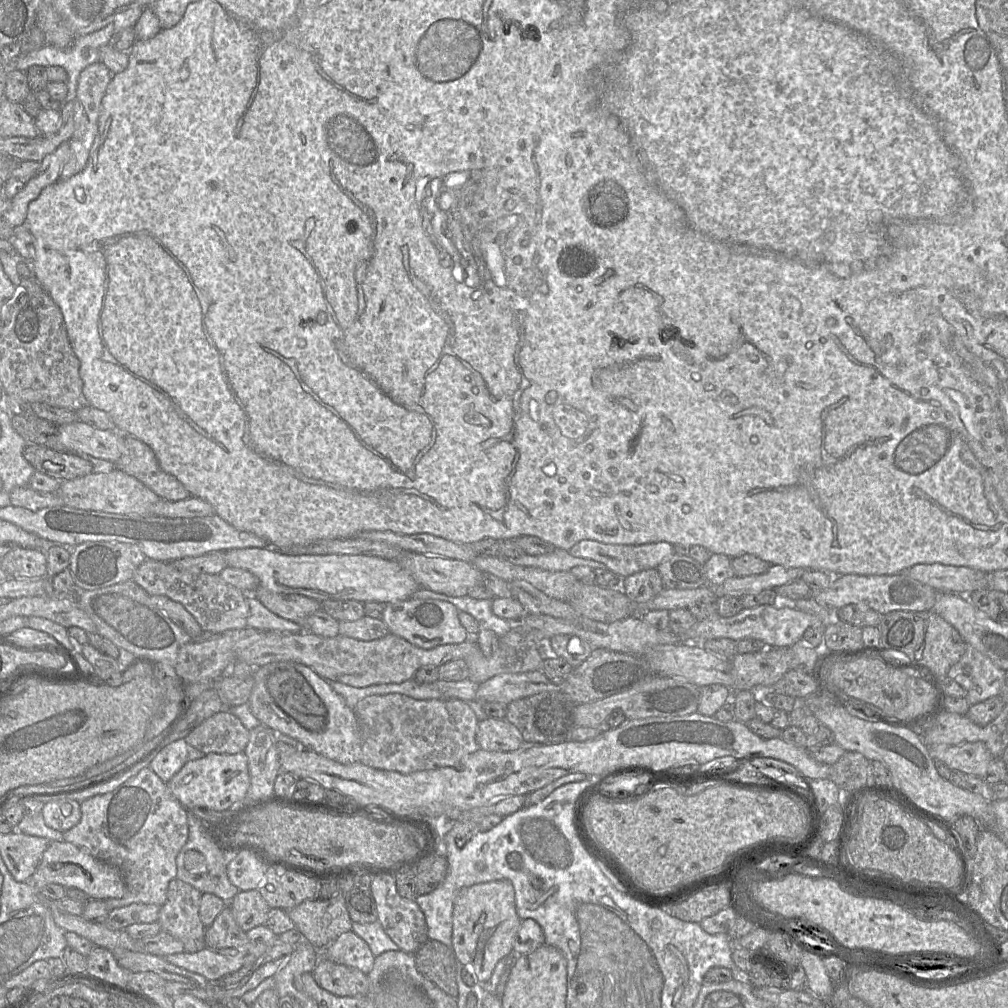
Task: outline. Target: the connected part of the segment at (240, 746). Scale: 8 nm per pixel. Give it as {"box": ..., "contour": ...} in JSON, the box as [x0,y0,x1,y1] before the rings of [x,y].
{"box":[184,711,250,754],"contour":[[[221,711],[192,730],[184,739],[204,754],[236,754],[244,752],[250,731],[228,711]]]}

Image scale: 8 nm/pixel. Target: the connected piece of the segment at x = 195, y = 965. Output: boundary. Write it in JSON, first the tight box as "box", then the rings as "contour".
{"box":[163,942,271,982],"contour":[[[248,942],[241,948],[232,949],[233,952],[221,955],[210,948],[195,953],[176,953],[163,958],[183,969],[198,973],[210,982],[218,982],[224,975],[239,970],[246,964],[254,964],[271,946],[261,943]]]}

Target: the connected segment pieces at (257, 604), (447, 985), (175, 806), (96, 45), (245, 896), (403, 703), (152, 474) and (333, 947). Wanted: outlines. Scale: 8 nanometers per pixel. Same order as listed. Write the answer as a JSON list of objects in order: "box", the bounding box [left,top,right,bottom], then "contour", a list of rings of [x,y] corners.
[{"box":[247,595,305,634],"contour":[[[247,595],[247,599],[250,608],[247,618],[248,627],[266,632],[292,634],[304,632],[305,629],[301,625],[272,613],[254,595]]]},{"box":[414,939,457,998],"contour":[[[429,939],[417,950],[414,956],[415,965],[420,974],[446,994],[457,998],[457,959],[452,947]]]},{"box":[63,767,189,909],"contour":[[[146,767],[115,790],[85,800],[80,808],[79,823],[65,831],[63,837],[121,871],[125,893],[121,898],[105,899],[108,909],[133,903],[161,907],[169,882],[177,875],[176,857],[189,833],[188,810],[172,795],[167,783]]]},{"box":[14,24,114,102],"contour":[[[114,24],[91,34],[76,37],[67,48],[45,45],[38,50],[20,54],[14,62],[16,69],[26,72],[31,66],[59,66],[66,70],[68,93],[65,102],[74,101],[77,93],[78,78],[83,69],[99,62],[99,49],[109,43],[114,34]]]},{"box":[229,889,271,932],"contour":[[[257,889],[240,890],[229,902],[229,906],[237,925],[245,932],[265,925],[271,909]]]},{"box":[354,694,480,774],"contour":[[[402,694],[371,695],[354,709],[361,735],[361,763],[375,769],[410,774],[456,766],[465,755],[480,749],[476,742],[478,719],[468,704],[459,699],[416,700]]]},{"box":[115,435,191,501],"contour":[[[123,435],[123,454],[115,468],[141,481],[161,499],[179,501],[191,496],[176,477],[160,467],[151,448],[133,436]]]},{"box":[321,930,375,974],"contour":[[[352,930],[342,934],[321,952],[333,962],[356,968],[365,974],[372,970],[375,960],[368,944]]]}]

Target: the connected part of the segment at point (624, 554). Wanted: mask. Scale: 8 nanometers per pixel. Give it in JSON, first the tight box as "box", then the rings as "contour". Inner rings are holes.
{"box":[568,540,675,578],"contour":[[[582,540],[568,552],[574,557],[600,562],[621,578],[626,578],[640,571],[657,568],[675,551],[673,545],[665,541],[621,545]]]}

